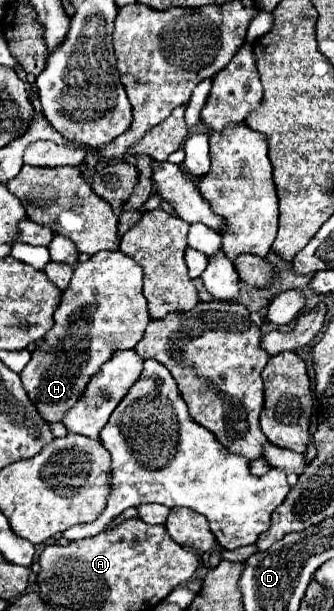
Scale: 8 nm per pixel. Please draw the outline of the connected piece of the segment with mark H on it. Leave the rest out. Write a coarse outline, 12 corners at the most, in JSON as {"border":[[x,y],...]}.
{"border":[[121,251],[75,265],[21,373],[47,423],[151,319]]}

